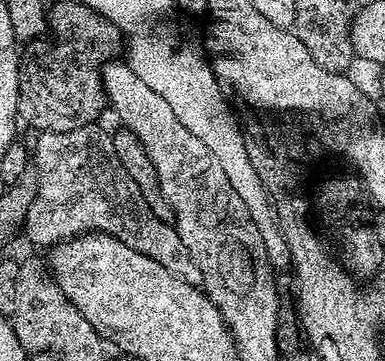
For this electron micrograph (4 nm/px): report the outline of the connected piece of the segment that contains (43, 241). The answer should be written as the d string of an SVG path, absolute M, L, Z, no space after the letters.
M89 124L74 128L74 132L40 132L34 145L34 165L38 172L38 190L30 210L26 213L23 237L36 246L51 248L77 234L99 232L109 234L122 244L158 260L166 272L186 280L186 284L200 286L202 272L190 260L190 252L182 244L175 225L163 222L150 212L150 203L142 196L138 184L126 172L122 160L114 152L109 131Z

